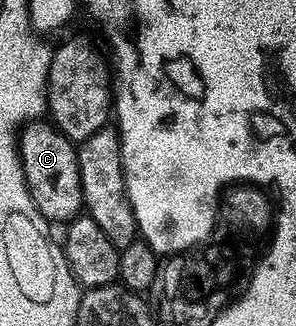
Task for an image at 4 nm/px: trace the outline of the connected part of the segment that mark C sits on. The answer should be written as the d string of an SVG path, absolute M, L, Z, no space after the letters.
M32 121L22 128L17 139L19 160L23 163L29 193L43 218L52 224L67 225L84 210L79 153L76 144L54 122L43 122Z

